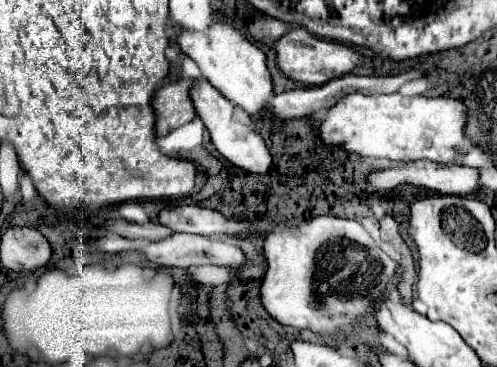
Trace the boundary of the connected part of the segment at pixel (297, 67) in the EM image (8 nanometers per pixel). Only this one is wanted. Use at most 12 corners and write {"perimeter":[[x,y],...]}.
{"perimeter":[[292,29],[276,43],[286,77],[324,85],[364,63],[342,43]]}

